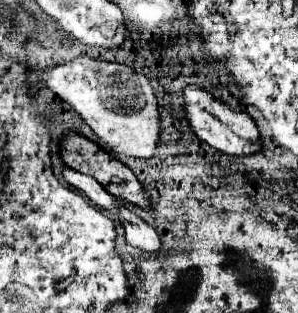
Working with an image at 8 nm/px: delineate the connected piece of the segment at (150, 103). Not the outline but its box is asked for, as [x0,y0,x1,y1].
[47,56,161,158]

